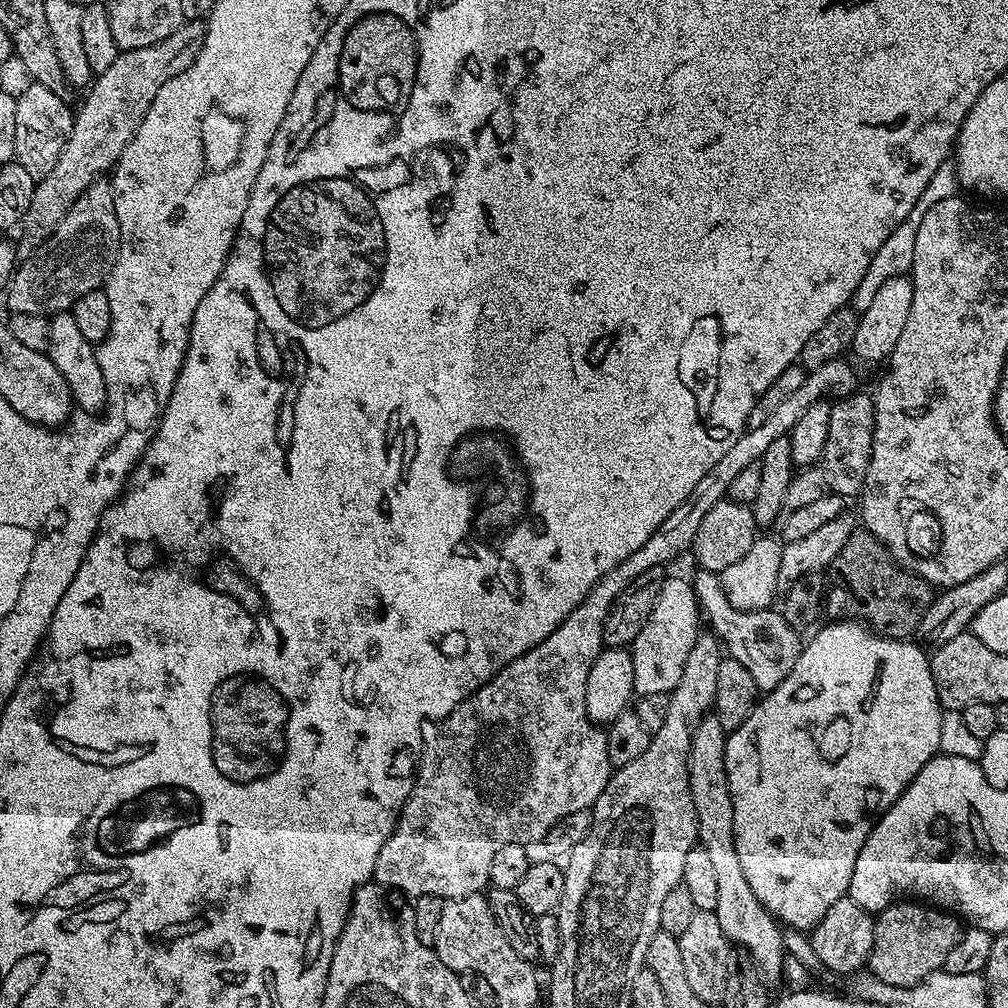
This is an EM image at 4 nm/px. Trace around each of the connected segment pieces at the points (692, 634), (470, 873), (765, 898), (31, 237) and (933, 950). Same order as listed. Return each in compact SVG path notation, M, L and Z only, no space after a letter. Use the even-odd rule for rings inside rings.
M672 575L665 578L662 590L658 590L656 595L654 610L650 610L646 626L642 626L638 638L630 646L637 697L646 694L670 694L674 686L678 686L678 678L682 678L686 658L702 631L700 620L702 624L702 609L696 600L691 579L683 580L680 576Z
M844 358L828 360L822 366L811 369L808 372L806 382L802 382L802 387L798 390L788 393L786 398L782 398L781 404L774 409L774 414L770 414L770 418L766 418L766 422L762 422L762 426L754 426L745 430L738 438L738 442L734 442L734 446L730 446L730 450L726 450L726 454L722 454L722 458L718 458L718 463L714 465L714 470L710 470L710 474L706 474L706 478L702 478L702 482L698 482L698 486L694 486L694 490L690 494L690 498L686 498L686 502L682 502L682 506L678 506L678 510L674 510L666 518L666 522L662 522L662 526L658 526L658 530L654 530L654 534L650 534L650 538L646 538L646 542L642 546L638 546L638 550L634 550L634 554L630 554L630 558L626 558L618 566L614 566L614 570L610 570L600 579L600 581L588 591L586 598L580 603L575 610L571 612L566 619L554 630L554 634L550 634L550 638L546 638L542 642L538 642L538 646L534 646L526 654L522 654L518 658L514 658L514 662L510 662L497 672L492 679L487 680L481 688L476 689L472 695L465 698L459 706L454 709L448 716L439 722L428 722L424 725L424 746L420 749L420 759L416 765L416 781L410 790L410 798L402 806L398 822L394 826L392 836L386 842L386 846L382 846L382 850L376 859L376 871L374 873L375 883L383 884L385 889L392 890L397 888L400 892L405 892L409 898L418 896L438 896L441 900L457 900L459 896L475 896L483 893L489 887L488 875L490 874L490 858L494 858L494 854L498 854L498 850L502 850L502 846L510 846L511 844L531 845L531 840L540 840L559 820L564 820L567 816L576 816L580 811L591 809L595 804L596 799L602 794L602 790L608 784L608 779L612 777L614 766L608 757L608 734L601 725L594 723L586 714L586 678L590 674L590 670L594 666L594 662L598 658L598 654L605 647L604 642L604 623L608 617L608 611L612 609L612 604L621 596L624 591L632 585L634 578L638 578L642 574L646 574L646 570L651 568L659 568L668 566L671 560L679 558L683 552L687 553L691 549L694 542L694 534L698 534L698 526L702 523L702 518L706 518L706 513L712 509L720 500L727 497L730 490L730 482L734 482L735 476L742 470L746 470L746 466L751 464L759 464L762 454L766 454L766 450L777 438L787 436L791 432L792 427L798 422L798 418L802 418L802 414L806 414L806 410L810 410L810 406L814 406L814 402L825 398L843 398L851 396L857 391L856 372L850 365L844 361Z
M842 620L839 622L828 622L824 632L820 632L816 636L816 640L807 641L806 646L801 647L798 662L794 662L794 670L790 674L786 674L786 678L772 692L761 695L757 699L756 705L752 707L752 713L746 718L746 722L742 722L742 726L731 729L727 733L724 741L724 761L726 762L726 774L730 782L730 794L734 802L734 846L738 850L738 862L742 862L742 874L746 874L746 882L750 882L750 890L754 890L754 894L758 898L758 902L762 904L764 909L776 917L781 925L787 926L792 930L811 930L815 928L818 922L822 922L822 918L826 914L826 910L830 910L830 906L834 906L834 902L838 902L843 896L847 896L848 887L850 886L850 874L854 874L854 862L858 862L858 850L862 850L862 846L866 842L866 838L870 834L873 824L880 819L881 811L890 807L891 804L904 793L906 786L910 786L910 782L918 774L918 770L922 770L922 766L926 766L926 762L930 762L932 757L940 752L940 735L942 734L942 718L944 712L940 707L940 699L938 698L938 690L934 686L934 678L932 677L932 662L929 653L919 643L911 644L911 639L894 640L887 634L879 634L875 636L871 627L865 626L860 622L850 620Z
M187 21L162 42L154 42L154 46L121 51L114 58L114 63L93 79L87 89L89 92L84 105L75 109L68 141L58 162L54 162L54 170L50 170L46 178L36 181L34 198L30 202L30 210L26 210L22 225L24 237L18 240L21 253L31 253L49 240L80 195L108 174L104 172L124 160L126 146L130 146L135 138L138 126L142 126L142 118L146 118L146 110L150 110L154 94L158 94L158 90L162 90L170 78L182 74L196 61L200 47L204 44L205 31L201 21Z
M897 902L883 908L875 921L874 946L868 955L867 971L899 988L914 986L922 978L941 971L946 954L950 954L962 931L961 921L953 913L924 902Z

